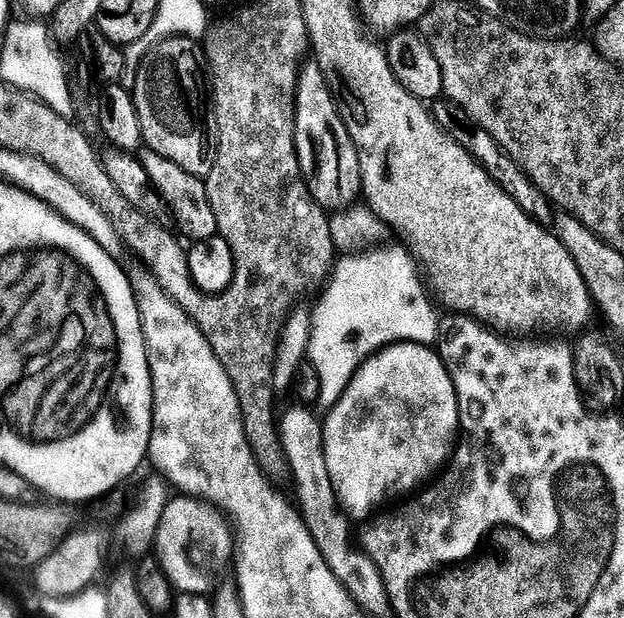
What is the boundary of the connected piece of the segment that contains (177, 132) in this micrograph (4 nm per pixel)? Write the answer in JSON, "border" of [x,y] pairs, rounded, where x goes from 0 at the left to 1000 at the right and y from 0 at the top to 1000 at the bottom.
{"border":[[[298,57],[256,66],[229,97],[212,134],[212,152],[232,236],[301,280],[319,286],[337,283],[349,259],[349,189],[340,183],[325,71]]]}

